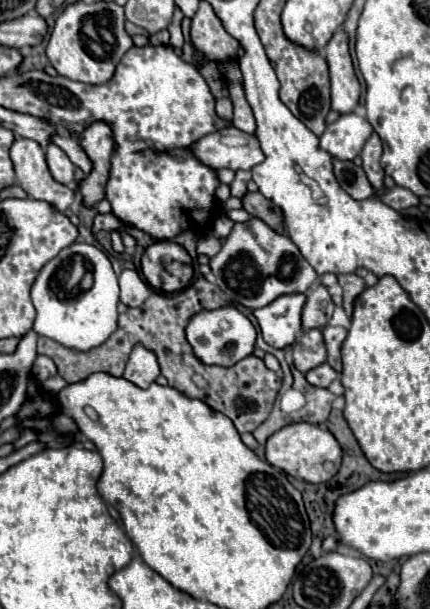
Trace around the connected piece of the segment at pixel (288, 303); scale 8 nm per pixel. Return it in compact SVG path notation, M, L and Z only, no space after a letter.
M288 293L280 295L266 307L254 309L254 317L260 325L264 341L272 347L288 347L296 339L296 331L300 331L300 313L306 303L306 293Z

